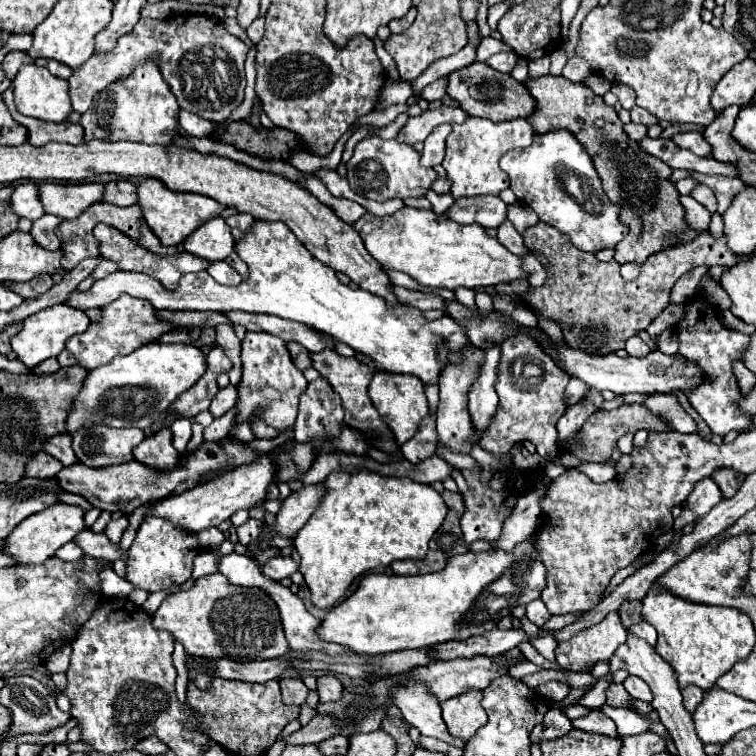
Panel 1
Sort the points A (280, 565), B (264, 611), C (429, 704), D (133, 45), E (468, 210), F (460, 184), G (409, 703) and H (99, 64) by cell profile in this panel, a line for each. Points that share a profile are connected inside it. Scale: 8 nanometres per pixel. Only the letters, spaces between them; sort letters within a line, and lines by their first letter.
A
B
C G
D H
E
F

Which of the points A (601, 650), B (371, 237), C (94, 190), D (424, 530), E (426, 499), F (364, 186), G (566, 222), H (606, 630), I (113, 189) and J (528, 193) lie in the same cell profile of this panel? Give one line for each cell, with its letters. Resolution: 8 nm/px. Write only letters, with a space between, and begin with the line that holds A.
A H
B
C
D E
F
G J
I

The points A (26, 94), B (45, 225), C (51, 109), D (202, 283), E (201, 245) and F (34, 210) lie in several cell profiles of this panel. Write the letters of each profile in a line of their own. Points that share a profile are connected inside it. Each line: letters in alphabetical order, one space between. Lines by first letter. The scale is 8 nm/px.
A C
B
D
E
F

